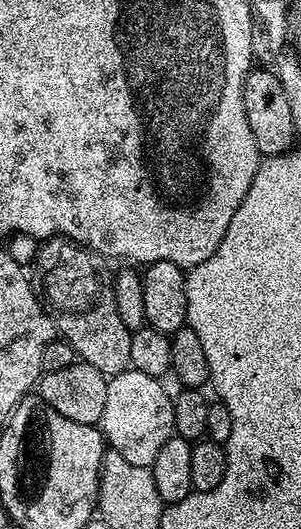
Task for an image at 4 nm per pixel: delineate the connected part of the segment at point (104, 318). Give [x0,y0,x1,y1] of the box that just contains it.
[35,237,131,377]

